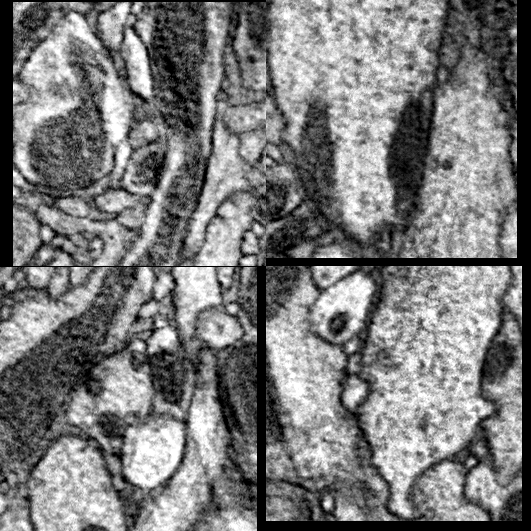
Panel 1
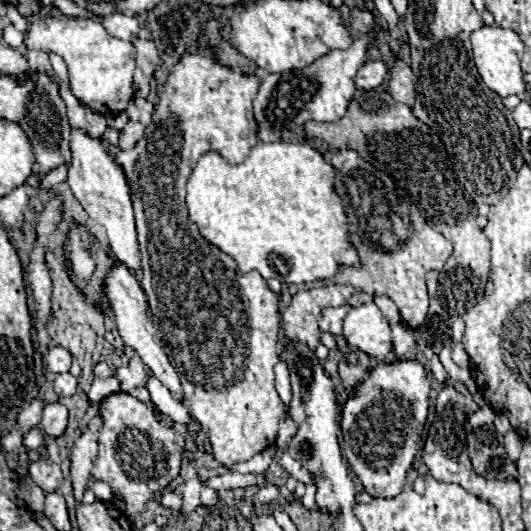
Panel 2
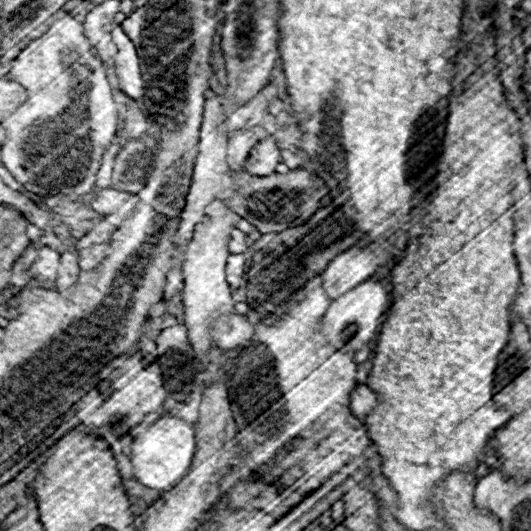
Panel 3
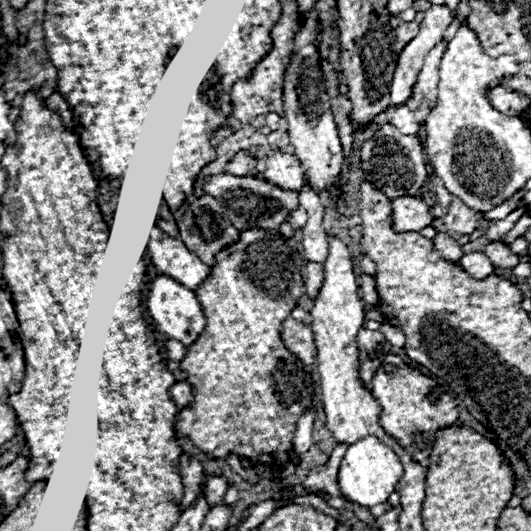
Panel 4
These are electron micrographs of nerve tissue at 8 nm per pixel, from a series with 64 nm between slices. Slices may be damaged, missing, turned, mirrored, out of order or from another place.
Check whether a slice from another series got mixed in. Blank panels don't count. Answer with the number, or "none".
2

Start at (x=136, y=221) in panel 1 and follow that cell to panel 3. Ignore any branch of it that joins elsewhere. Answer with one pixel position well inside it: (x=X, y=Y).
(x=108, y=224)

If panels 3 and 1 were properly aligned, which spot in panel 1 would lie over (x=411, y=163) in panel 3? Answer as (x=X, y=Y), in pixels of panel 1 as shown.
(x=396, y=155)

